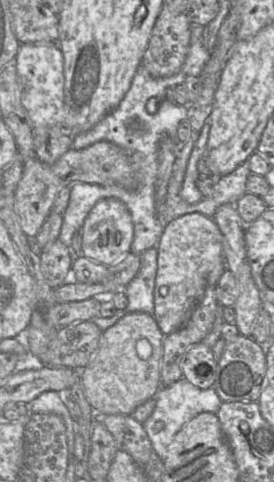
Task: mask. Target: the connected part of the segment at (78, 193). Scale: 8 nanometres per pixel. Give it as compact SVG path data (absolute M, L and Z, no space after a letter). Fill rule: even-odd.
M192 25L192 34L191 34L189 52L187 54L183 67L178 74L169 76L169 77L155 78L155 77L152 77L143 68L141 64L141 66L139 67L139 69L137 70L137 72L135 73L132 79L130 88L128 89L127 93L125 94L123 99L120 101L118 106L114 110L112 110L110 113L108 113L105 117L103 117L96 125L73 137L73 143L71 148L73 150L85 149L94 143L97 143L100 141L108 141L124 149L125 151L127 151L129 155L131 156L131 160L133 163L133 170L135 172L135 179L133 181L132 187L123 187L123 186L114 185L114 184L113 185L91 184L91 183L85 183L81 181L73 183L71 185L70 197L69 197L67 207L62 214L63 222L62 222L60 234L58 236L58 240L61 241L63 244L69 247L71 246L72 238L74 234L82 228L88 213L94 207L94 205L101 199L115 198L123 202L125 206L128 208L132 216L133 227L134 227L134 236L133 236L130 252L139 255L143 251L150 248L155 248L157 246L165 227L172 220L182 215L193 213L193 212L202 213L208 217L213 218L216 210L221 205L235 204L245 193L247 193L246 181L248 176L251 174L251 171L249 170L247 163L241 164L231 173L221 177L218 180L218 182L215 184L212 195L209 197L204 197L198 203L194 203L194 204L187 203L181 198L179 194L176 194L176 195L166 194L165 198L161 202L159 202L157 201L157 194L156 194L156 191L154 190L154 183L156 180L157 168L158 168L157 156L158 156L159 142L164 136L172 138L175 142L180 142L177 137L177 128L179 123L187 118L187 114L188 114L188 110L186 107L176 105L170 102L166 98L166 93L170 88L173 88L177 85L182 84L188 77L198 77L201 75L210 57L210 51L205 46L205 41L204 41L205 29L206 29L206 26ZM151 98L157 99L156 104L158 106L158 109L156 112L150 114L147 112L146 104Z

